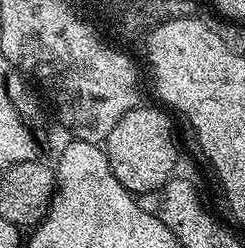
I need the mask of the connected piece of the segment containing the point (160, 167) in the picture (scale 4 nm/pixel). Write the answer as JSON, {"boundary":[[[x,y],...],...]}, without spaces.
{"boundary":[[[143,107],[130,108],[111,127],[105,141],[109,166],[113,174],[117,174],[117,182],[121,182],[121,186],[128,188],[132,194],[156,192],[163,187],[176,175],[175,163],[179,160],[179,152],[171,141],[171,120],[166,116],[168,113],[162,107]]]}

